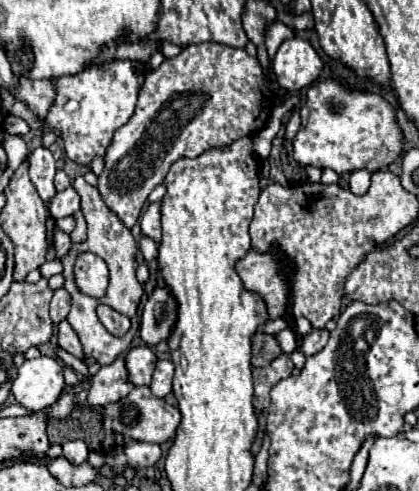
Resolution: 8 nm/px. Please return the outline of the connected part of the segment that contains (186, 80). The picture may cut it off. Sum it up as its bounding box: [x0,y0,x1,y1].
[97,42,273,228]

